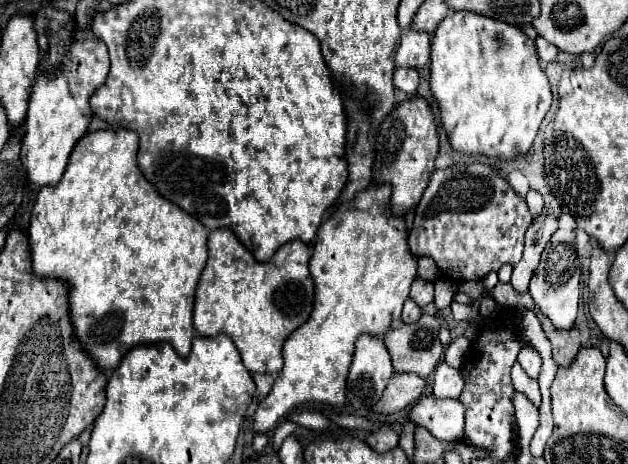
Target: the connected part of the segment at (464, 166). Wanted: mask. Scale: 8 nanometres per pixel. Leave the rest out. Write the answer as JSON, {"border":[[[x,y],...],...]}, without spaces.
{"border":[[[461,163],[445,169],[435,169],[423,197],[415,209],[413,227],[409,233],[409,249],[413,255],[431,257],[439,273],[455,283],[483,279],[489,271],[497,271],[501,265],[515,265],[523,255],[525,229],[529,229],[531,213],[523,197],[515,193],[511,183],[503,179],[493,165],[487,163]]]}

